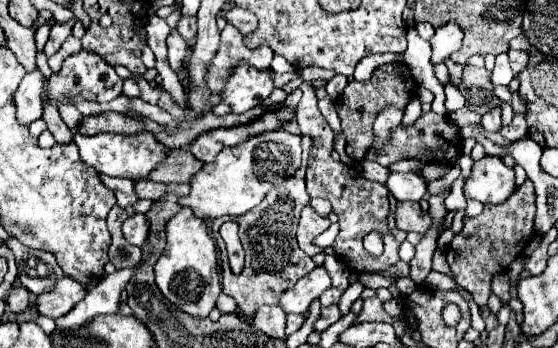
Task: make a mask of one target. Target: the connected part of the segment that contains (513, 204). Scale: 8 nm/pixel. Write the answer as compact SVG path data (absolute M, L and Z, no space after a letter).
M525 180L503 204L486 204L479 216L463 218L463 230L455 234L449 244L447 264L453 272L453 280L471 292L477 306L487 306L487 300L493 292L493 278L507 272L509 264L519 258L527 242L535 236L535 214L535 188L531 180Z

